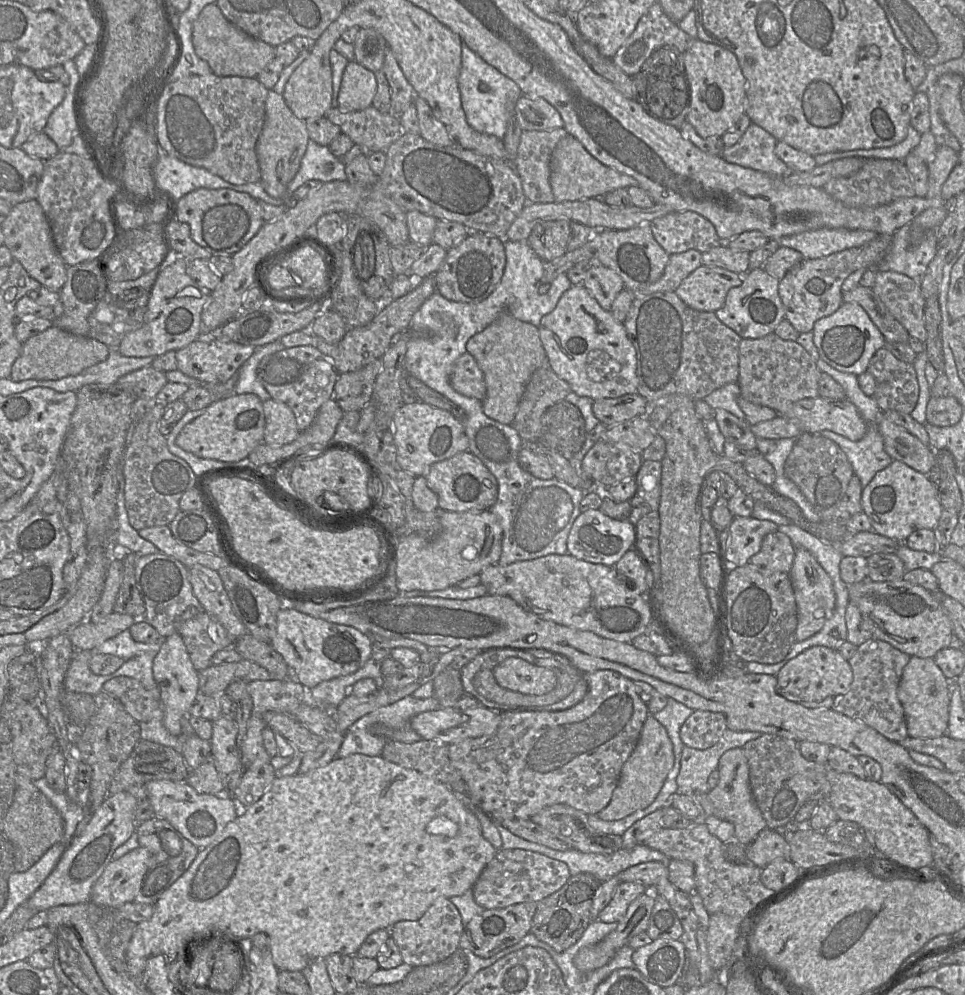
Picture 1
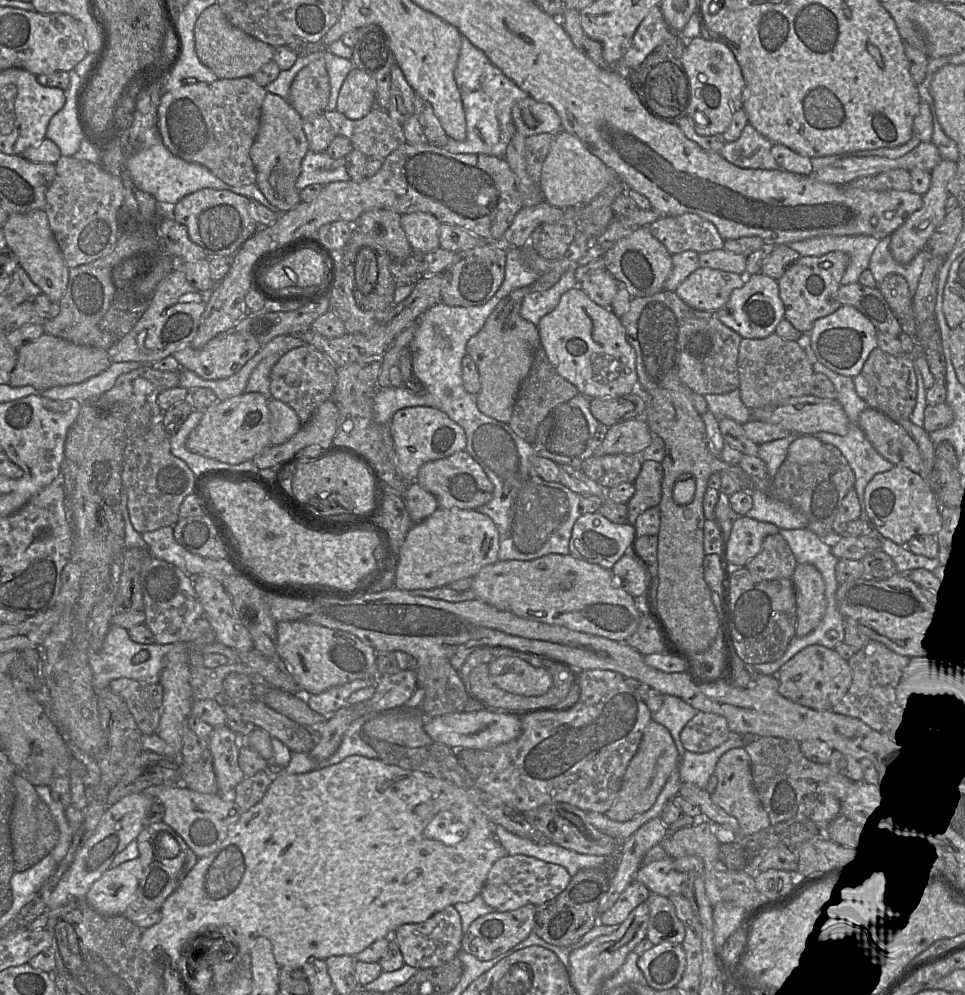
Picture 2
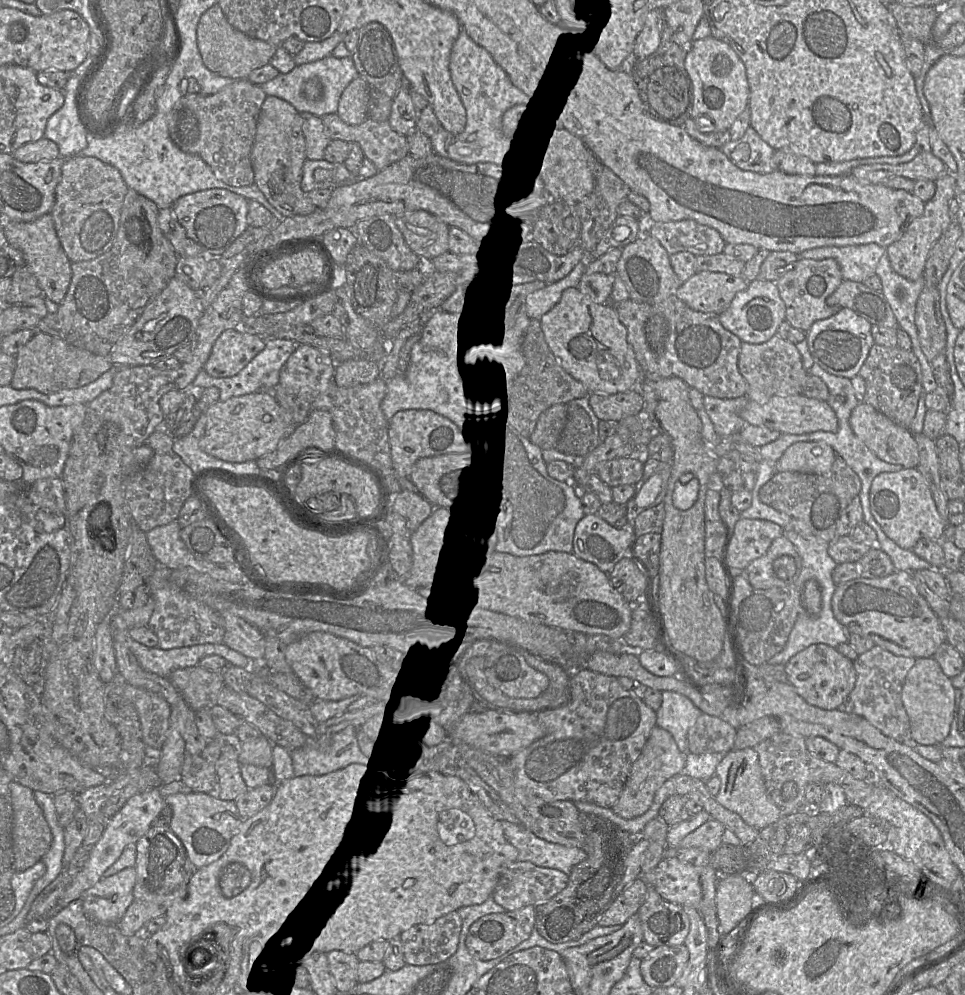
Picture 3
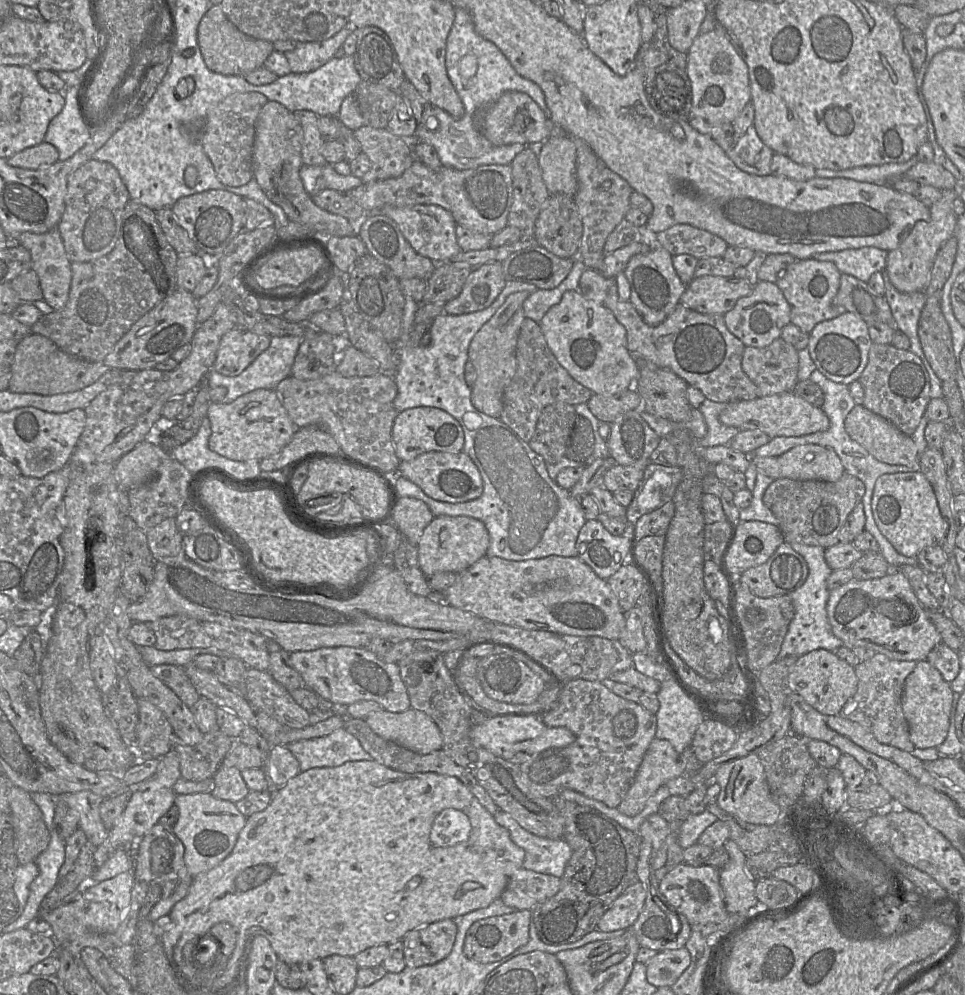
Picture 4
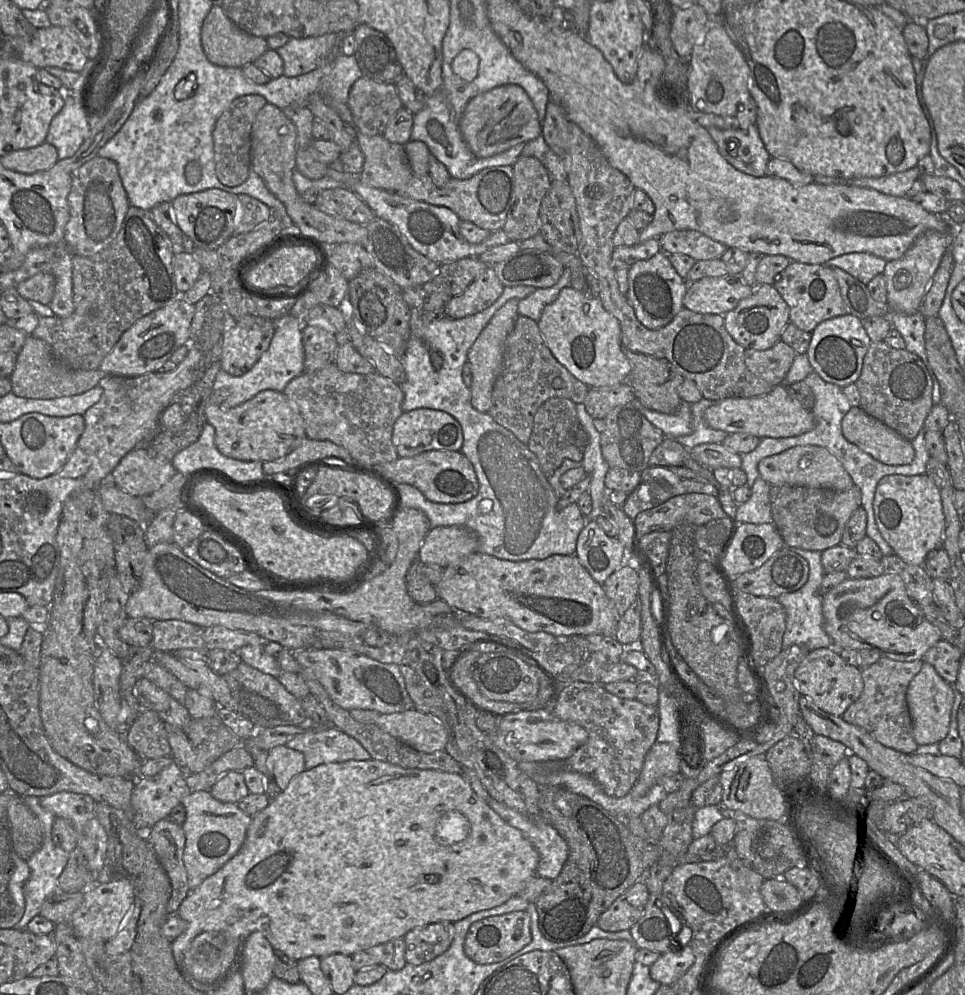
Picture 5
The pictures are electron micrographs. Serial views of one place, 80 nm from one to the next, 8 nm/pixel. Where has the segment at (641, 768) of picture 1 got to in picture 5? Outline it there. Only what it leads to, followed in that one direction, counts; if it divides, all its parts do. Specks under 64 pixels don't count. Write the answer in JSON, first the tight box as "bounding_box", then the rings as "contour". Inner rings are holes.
{"bounding_box":[630,742,680,797],"contour":[[[655,742],[645,757],[641,774],[630,794],[643,797],[662,777],[677,773],[680,773],[677,750],[670,743]]]}

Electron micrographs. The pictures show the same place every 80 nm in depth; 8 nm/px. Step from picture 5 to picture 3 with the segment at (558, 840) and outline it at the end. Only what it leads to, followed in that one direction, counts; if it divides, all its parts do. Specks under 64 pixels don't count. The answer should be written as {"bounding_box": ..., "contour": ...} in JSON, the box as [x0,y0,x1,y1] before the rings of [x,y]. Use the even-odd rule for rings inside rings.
{"bounding_box":[500,821,586,876],"contour":[[[500,821],[506,840],[518,850],[518,861],[557,869],[569,876],[573,866],[586,859],[582,848],[567,847],[537,837],[521,824]]]}

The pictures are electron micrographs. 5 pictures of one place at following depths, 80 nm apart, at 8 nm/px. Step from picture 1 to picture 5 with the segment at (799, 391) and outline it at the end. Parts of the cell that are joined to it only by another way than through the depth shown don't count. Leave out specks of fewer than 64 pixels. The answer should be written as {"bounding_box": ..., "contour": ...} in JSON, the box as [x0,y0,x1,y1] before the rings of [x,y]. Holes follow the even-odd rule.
{"bounding_box":[745,339,795,387],"contour":[[[780,339],[766,350],[746,349],[745,365],[753,375],[776,387],[784,384],[795,357],[794,349]]]}

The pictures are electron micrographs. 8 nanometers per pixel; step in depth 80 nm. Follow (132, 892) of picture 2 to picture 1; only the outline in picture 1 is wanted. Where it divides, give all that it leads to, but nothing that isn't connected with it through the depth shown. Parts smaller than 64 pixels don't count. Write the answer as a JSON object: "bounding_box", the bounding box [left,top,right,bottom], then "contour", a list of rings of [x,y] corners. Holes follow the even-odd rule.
{"bounding_box":[90,847,150,909],"contour":[[[137,847],[106,866],[94,883],[90,901],[94,904],[118,909],[135,899],[140,883],[150,866],[150,852]]]}

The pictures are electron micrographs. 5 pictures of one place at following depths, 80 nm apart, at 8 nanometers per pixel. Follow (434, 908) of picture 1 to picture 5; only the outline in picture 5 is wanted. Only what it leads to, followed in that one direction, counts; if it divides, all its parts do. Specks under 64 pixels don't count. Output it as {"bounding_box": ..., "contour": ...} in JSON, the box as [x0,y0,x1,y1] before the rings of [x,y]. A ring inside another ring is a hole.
{"bounding_box":[403,921,455,965],"contour":[[[441,921],[409,931],[403,937],[405,959],[412,965],[421,965],[443,954],[455,936],[452,922]]]}

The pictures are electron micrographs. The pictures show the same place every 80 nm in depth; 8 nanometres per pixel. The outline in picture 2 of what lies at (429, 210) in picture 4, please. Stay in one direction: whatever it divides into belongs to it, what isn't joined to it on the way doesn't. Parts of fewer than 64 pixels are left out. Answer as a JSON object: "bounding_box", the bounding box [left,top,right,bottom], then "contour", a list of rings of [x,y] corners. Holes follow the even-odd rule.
{"bounding_box":[401,211,440,254],"contour":[[[415,211],[401,215],[401,226],[414,252],[425,254],[440,247],[440,221],[432,214]]]}

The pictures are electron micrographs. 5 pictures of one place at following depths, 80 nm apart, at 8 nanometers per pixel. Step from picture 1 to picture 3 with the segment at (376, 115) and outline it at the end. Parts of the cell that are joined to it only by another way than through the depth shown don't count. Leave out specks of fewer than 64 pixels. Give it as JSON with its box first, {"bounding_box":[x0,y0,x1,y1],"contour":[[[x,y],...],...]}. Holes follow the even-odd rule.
{"bounding_box":[321,113,409,171],"contour":[[[337,113],[321,118],[331,140],[357,142],[364,156],[374,163],[378,171],[409,154],[407,136],[395,131],[388,120],[376,121],[368,117],[361,124],[350,125]]]}

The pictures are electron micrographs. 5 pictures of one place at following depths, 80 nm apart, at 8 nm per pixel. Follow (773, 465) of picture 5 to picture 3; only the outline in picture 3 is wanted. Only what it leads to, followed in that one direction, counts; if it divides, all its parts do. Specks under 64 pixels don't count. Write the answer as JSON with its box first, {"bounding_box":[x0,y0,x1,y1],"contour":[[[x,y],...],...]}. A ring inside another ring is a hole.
{"bounding_box":[775,442,835,474],"contour":[[[796,442],[775,463],[775,472],[825,474],[830,471],[835,457],[835,451],[825,442]]]}

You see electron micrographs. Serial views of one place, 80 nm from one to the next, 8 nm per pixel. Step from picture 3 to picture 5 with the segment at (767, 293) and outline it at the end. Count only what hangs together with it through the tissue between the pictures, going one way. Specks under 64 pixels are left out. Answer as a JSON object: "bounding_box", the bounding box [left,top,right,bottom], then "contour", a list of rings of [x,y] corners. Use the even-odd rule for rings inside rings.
{"bounding_box":[724,284,790,350],"contour":[[[771,284],[753,285],[753,293],[742,299],[737,307],[724,314],[725,328],[731,337],[745,349],[766,350],[773,347],[781,338],[781,333],[790,322],[789,306]]]}

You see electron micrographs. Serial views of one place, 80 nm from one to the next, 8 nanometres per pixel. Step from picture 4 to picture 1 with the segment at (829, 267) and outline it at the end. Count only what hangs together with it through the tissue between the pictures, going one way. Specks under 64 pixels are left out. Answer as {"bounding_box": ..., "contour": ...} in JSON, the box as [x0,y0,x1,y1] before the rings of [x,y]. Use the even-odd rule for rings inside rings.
{"bounding_box":[778,236,891,334],"contour":[[[877,236],[859,247],[844,249],[821,258],[802,259],[778,283],[778,294],[784,307],[784,319],[788,320],[799,334],[812,331],[817,320],[833,314],[843,303],[841,290],[843,281],[858,269],[875,268],[886,254],[890,240],[891,236]]]}

